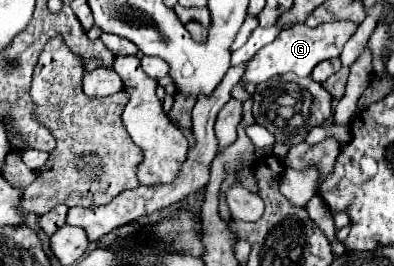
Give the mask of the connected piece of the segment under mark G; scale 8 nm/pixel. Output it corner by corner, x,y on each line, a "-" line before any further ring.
333,21
333,23
323,23
317,27
307,27
305,23
293,25
285,31
281,31
273,43
261,47
255,53
255,57
247,63
243,81
251,81
257,85
261,81
267,81
273,75
283,75
289,71
299,77
309,77
317,63
341,55
343,45
355,33
355,29
357,29
357,23
353,23
353,21

